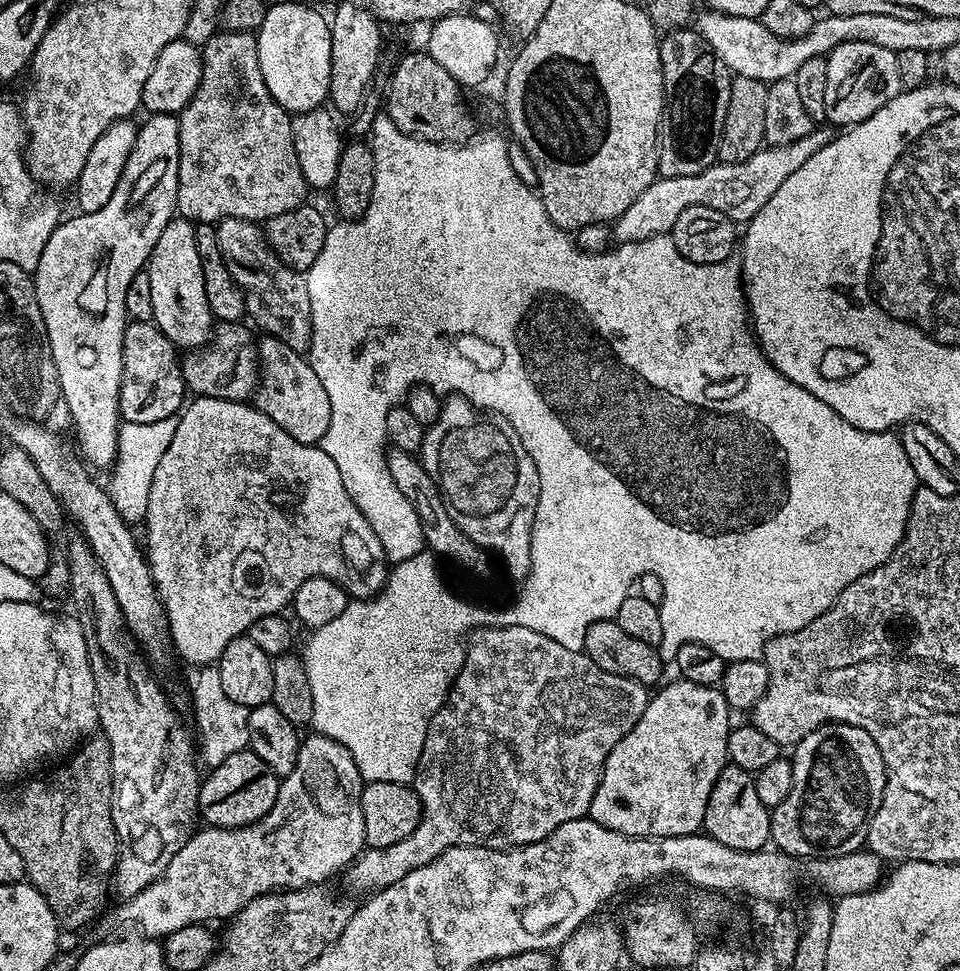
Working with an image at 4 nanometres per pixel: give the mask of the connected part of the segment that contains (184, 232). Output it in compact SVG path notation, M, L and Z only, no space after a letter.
M173 218L162 230L150 254L146 271L150 278L150 295L154 301L152 320L170 338L177 349L199 350L212 339L214 317L206 302L206 286L202 278L202 262L198 258L196 224Z

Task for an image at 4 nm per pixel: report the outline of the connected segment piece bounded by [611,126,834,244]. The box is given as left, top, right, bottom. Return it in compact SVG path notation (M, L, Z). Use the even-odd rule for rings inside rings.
M816 126L806 138L800 138L789 144L773 144L755 152L746 162L741 164L711 164L702 174L686 174L686 178L670 178L660 176L611 225L612 240L616 244L626 242L642 242L655 236L667 236L671 233L682 212L691 207L710 207L726 218L735 222L747 222L774 198L774 193L798 166L802 166L809 158L814 158L822 146L832 140L833 129L828 126Z

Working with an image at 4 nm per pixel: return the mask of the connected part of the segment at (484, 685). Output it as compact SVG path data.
M502 625L487 626L475 629L471 633L470 639L466 644L464 653L464 661L461 664L460 673L454 678L452 688L445 698L444 704L432 716L428 723L424 745L422 746L421 758L417 764L414 787L418 798L420 799L420 821L414 830L414 834L410 834L410 838L406 838L402 842L394 842L394 846L386 846L385 848L368 848L360 853L346 869L346 877L348 876L348 884L358 892L363 894L371 894L382 888L389 888L394 882L398 882L402 878L406 878L406 874L410 874L410 870L418 870L418 866L426 866L426 862L434 862L434 858L438 858L447 848L515 848L521 844L533 844L534 842L542 842L550 834L554 834L554 830L558 830L558 826L562 826L562 822L574 822L582 820L588 816L590 810L590 802L594 798L594 790L600 781L600 772L604 768L606 758L610 754L610 750L614 750L614 746L618 746L618 742L622 742L622 738L626 738L626 734L630 734L630 730L634 730L634 726L638 722L638 718L642 718L642 710L646 710L650 699L650 692L645 685L640 684L637 680L632 680L628 676L619 676L618 674L606 674L606 670L602 670L602 666L598 666L589 658L582 650L575 652L574 650L566 650L566 646L558 646L558 642L554 642L554 638L546 638L546 634L538 634L538 630L526 630L526 626L510 626Z

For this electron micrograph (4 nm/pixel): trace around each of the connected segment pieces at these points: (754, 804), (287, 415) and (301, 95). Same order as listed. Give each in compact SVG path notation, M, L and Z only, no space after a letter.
M727 763L710 790L710 802L706 802L703 831L710 838L730 846L730 850L759 852L769 847L772 839L772 813L758 798L753 773L742 770L737 764Z
M265 335L263 339L258 344L262 375L254 393L255 407L266 414L266 418L274 418L290 438L303 444L319 445L330 426L330 397L326 389L301 353L290 350L286 342L273 336Z
M272 4L254 39L258 46L258 66L266 78L266 90L290 114L308 112L328 100L330 90L329 21L304 4Z

